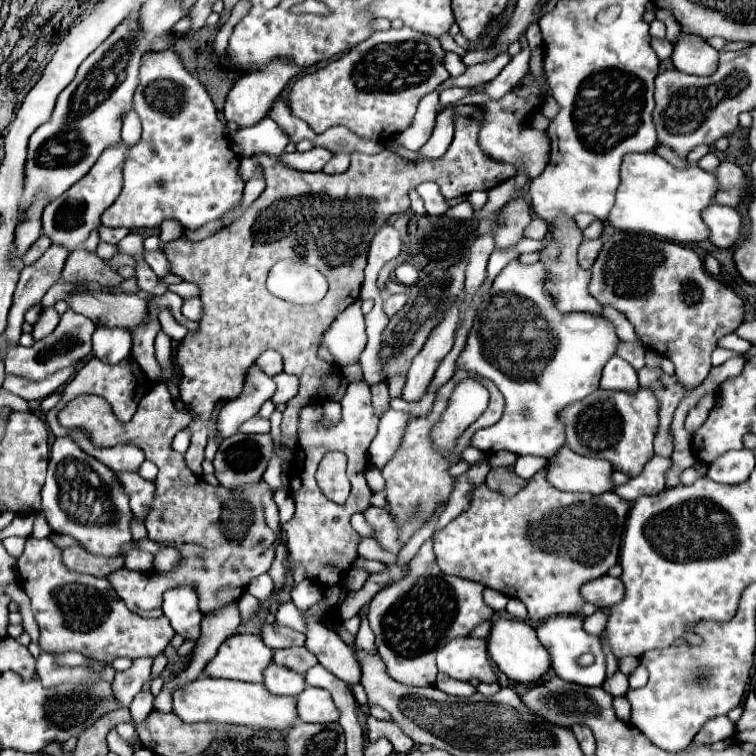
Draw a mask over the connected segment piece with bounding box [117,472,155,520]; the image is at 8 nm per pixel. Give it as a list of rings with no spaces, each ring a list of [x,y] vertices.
[[[121,472],[117,474],[119,482],[123,484],[125,494],[129,496],[129,506],[133,514],[143,520],[151,508],[151,500],[155,496],[155,484],[149,480],[143,480],[137,472]]]

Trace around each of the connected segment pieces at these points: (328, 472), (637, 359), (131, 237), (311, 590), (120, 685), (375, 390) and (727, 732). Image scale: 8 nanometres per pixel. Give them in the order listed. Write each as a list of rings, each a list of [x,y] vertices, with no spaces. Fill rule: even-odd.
[[[329,452],[321,464],[319,464],[319,472],[317,472],[317,480],[319,480],[319,488],[323,490],[323,494],[329,500],[335,502],[343,502],[349,496],[351,484],[347,480],[345,474],[347,468],[347,456],[341,452]]]
[[[619,342],[615,356],[621,356],[627,360],[635,370],[641,370],[645,366],[645,348],[637,342]]]
[[[127,234],[119,244],[119,254],[127,254],[127,256],[139,256],[143,254],[143,236],[141,234]]]
[[[305,580],[293,588],[291,598],[301,612],[307,612],[313,604],[317,604],[323,598],[323,586],[315,580]]]
[[[137,658],[133,666],[125,672],[117,672],[113,680],[113,692],[115,698],[121,702],[121,706],[129,706],[131,700],[141,692],[143,684],[151,680],[151,666],[153,658]]]
[[[379,382],[379,384],[373,384],[371,386],[371,394],[373,394],[373,410],[375,410],[375,416],[381,418],[387,410],[391,410],[389,408],[389,400],[391,400],[389,388],[383,386],[383,382]]]
[[[719,716],[719,718],[713,718],[705,724],[705,728],[695,736],[695,744],[697,746],[703,746],[703,744],[713,744],[713,742],[719,742],[719,740],[725,740],[725,738],[731,738],[735,734],[735,724],[727,718],[727,716]]]

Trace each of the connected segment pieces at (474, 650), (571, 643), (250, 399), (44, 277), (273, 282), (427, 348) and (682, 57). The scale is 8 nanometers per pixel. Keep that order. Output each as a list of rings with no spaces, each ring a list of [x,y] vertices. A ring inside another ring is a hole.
[[[467,636],[465,640],[451,640],[439,650],[437,668],[457,680],[469,680],[473,676],[479,680],[497,680],[487,654],[485,638]]]
[[[551,616],[537,626],[537,638],[543,646],[547,646],[553,660],[553,670],[559,678],[583,686],[601,686],[605,682],[605,654],[601,648],[601,638],[591,636],[583,630],[583,616]],[[585,652],[591,652],[595,656],[595,662],[587,668],[581,668],[575,660]]]
[[[251,366],[241,394],[237,398],[227,400],[219,412],[217,418],[219,436],[227,438],[237,434],[239,426],[253,418],[259,412],[261,404],[269,400],[273,394],[275,394],[273,376],[267,376],[259,366]]]
[[[53,244],[35,264],[25,266],[21,270],[17,290],[13,294],[13,306],[11,306],[9,318],[7,318],[7,328],[3,332],[3,338],[11,346],[19,346],[19,336],[21,336],[25,312],[31,306],[39,304],[41,298],[45,296],[45,292],[55,282],[59,282],[67,256],[69,256],[69,252],[65,248],[59,248],[57,244]]]
[[[282,260],[269,272],[267,289],[293,304],[315,304],[327,294],[327,278],[303,261]]]
[[[463,296],[451,306],[451,312],[447,312],[443,316],[443,320],[431,330],[423,350],[413,358],[413,364],[409,368],[409,376],[403,388],[403,398],[409,402],[417,402],[423,398],[435,370],[439,368],[441,360],[449,354],[449,350],[453,348],[453,340],[455,340],[455,330],[461,322],[459,316],[459,308],[463,304]]]
[[[681,34],[673,48],[673,64],[681,72],[695,76],[711,76],[719,68],[719,52],[711,48],[701,36]]]

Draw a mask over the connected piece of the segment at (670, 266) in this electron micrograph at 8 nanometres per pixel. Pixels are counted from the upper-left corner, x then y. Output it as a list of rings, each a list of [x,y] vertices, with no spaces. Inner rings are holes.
[[[615,232],[603,244],[591,274],[591,296],[619,310],[635,326],[637,340],[645,348],[669,358],[685,388],[697,388],[707,378],[717,340],[743,322],[743,300],[715,280],[691,248],[667,240]]]

